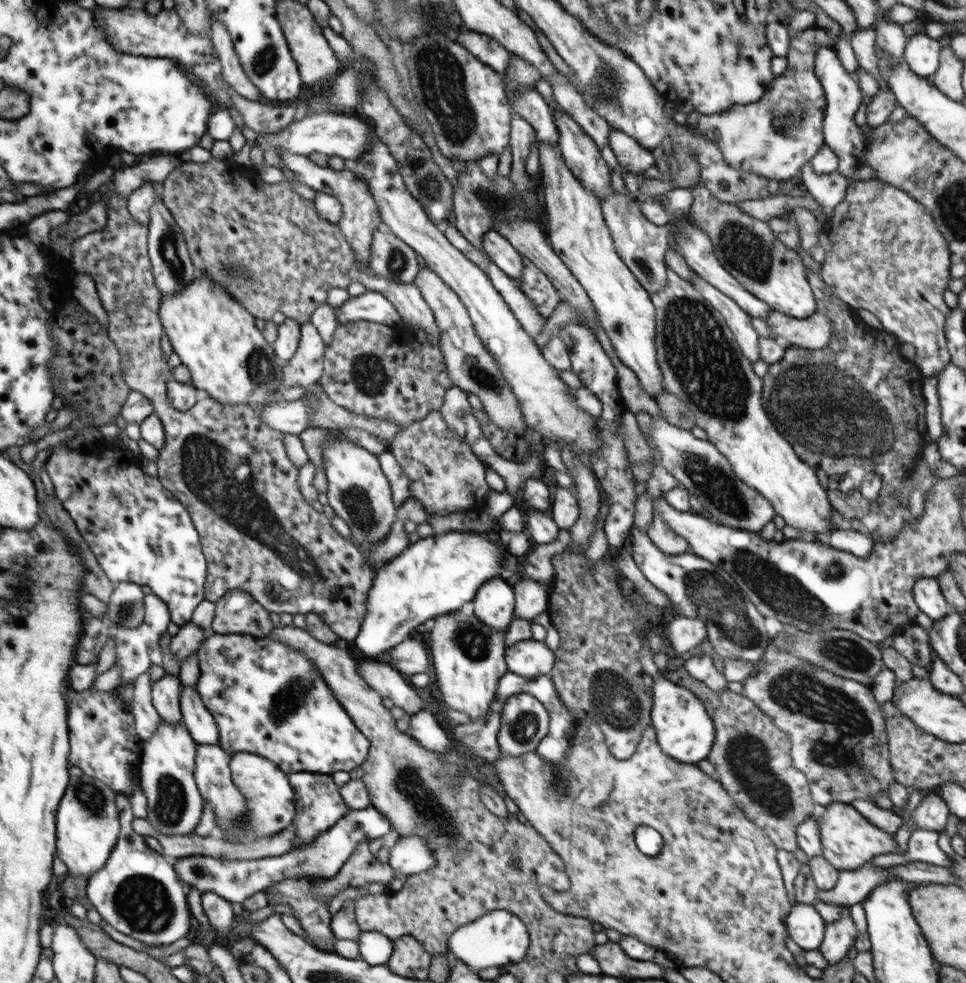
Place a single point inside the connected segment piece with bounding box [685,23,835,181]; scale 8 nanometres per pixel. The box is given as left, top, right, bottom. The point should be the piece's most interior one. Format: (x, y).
(774, 137)

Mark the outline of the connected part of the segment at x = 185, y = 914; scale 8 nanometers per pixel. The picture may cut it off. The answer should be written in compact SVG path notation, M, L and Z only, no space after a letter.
M118 795L121 808L122 832L118 844L109 854L102 869L87 878L87 899L101 918L118 932L152 947L170 945L190 932L190 908L186 892L176 878L172 866L152 848L146 846L140 834L130 826L132 810L126 795Z

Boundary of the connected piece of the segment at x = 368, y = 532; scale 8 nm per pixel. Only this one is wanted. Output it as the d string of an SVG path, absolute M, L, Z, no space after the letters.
M336 439L324 446L324 467L327 476L328 504L336 511L346 526L350 528L351 540L366 549L371 549L390 534L397 508L393 503L393 496L388 477L381 469L379 456L358 447L348 439Z

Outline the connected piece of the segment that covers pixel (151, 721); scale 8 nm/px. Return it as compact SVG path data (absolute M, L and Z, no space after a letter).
M143 672L133 680L132 713L136 720L137 735L140 740L147 741L161 725L159 712L151 699L152 681L150 673Z

